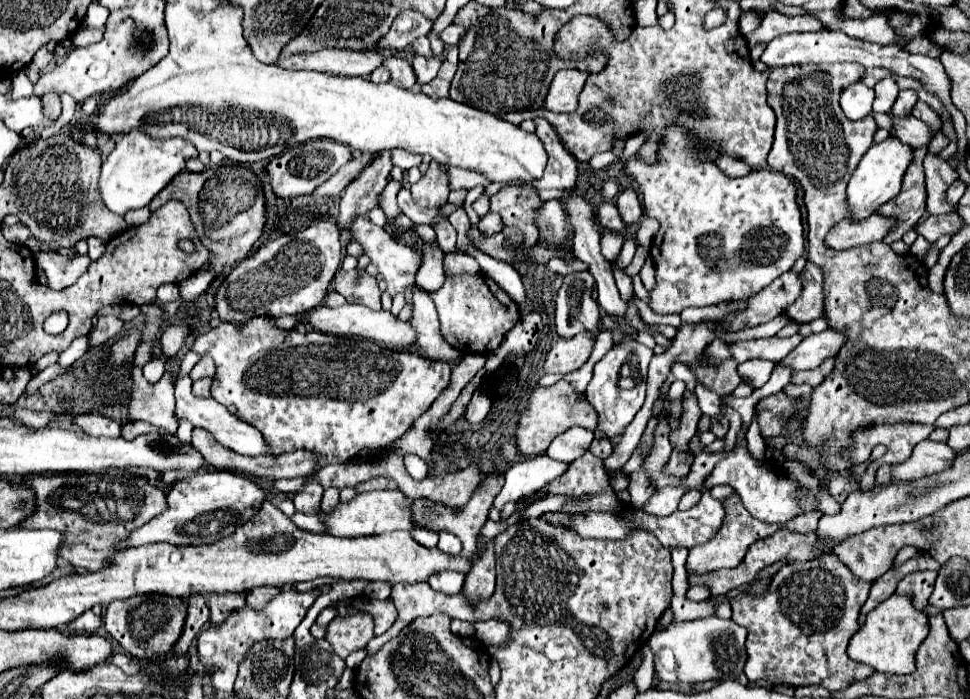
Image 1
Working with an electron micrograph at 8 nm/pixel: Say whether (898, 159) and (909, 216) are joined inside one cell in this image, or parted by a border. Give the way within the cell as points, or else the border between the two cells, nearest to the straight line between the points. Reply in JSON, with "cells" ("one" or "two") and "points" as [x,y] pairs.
{"cells":"two","points":[[878,213],[878,209],[885,202],[892,200],[900,193],[902,179],[908,170],[909,164],[914,160],[914,149]]}

